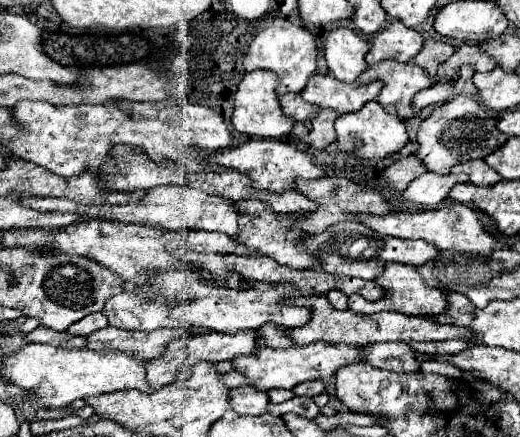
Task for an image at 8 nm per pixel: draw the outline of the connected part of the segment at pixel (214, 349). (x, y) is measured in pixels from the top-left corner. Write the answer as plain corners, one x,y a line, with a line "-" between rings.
246,330
246,332
238,332
236,336
232,334
222,334
222,332
204,332
204,334
198,334
198,336
180,336
176,340
172,340
166,348
166,352
156,358
156,360
150,360
146,364
146,370
148,370
148,384
152,388
162,388
166,384
170,384
174,380
174,372
178,370
192,370
192,366
200,360
208,360
208,362
222,362
222,360
232,360
240,354
254,354
256,352
256,346
258,346
258,332
254,330

